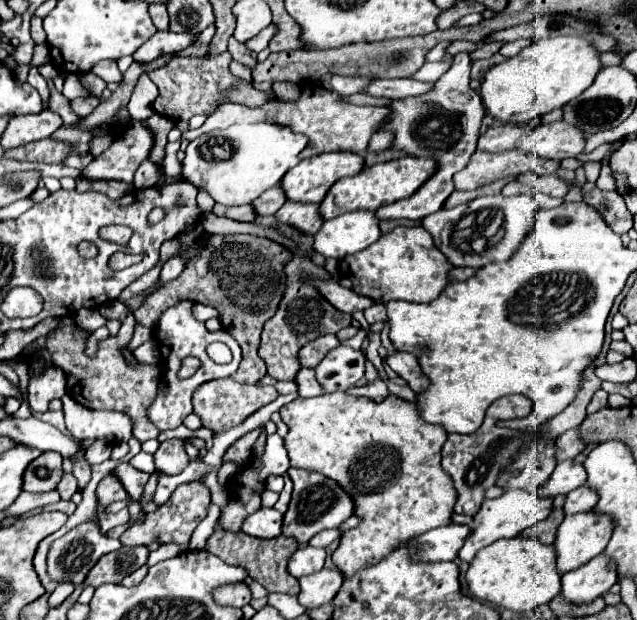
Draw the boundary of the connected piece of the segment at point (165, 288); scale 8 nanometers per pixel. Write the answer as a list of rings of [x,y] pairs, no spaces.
[[[234,234],[234,236],[210,236],[206,242],[206,248],[198,258],[186,260],[186,270],[162,284],[158,292],[154,292],[136,312],[136,320],[148,328],[156,326],[156,320],[160,314],[176,305],[180,300],[192,300],[200,304],[214,306],[220,312],[220,322],[226,332],[240,344],[242,348],[242,362],[238,372],[234,372],[236,382],[256,384],[266,374],[266,364],[258,356],[258,344],[260,344],[260,332],[264,322],[274,316],[282,294],[284,294],[284,262],[288,262],[292,254],[282,248],[280,244],[274,244],[268,238],[252,236],[252,234]]]

